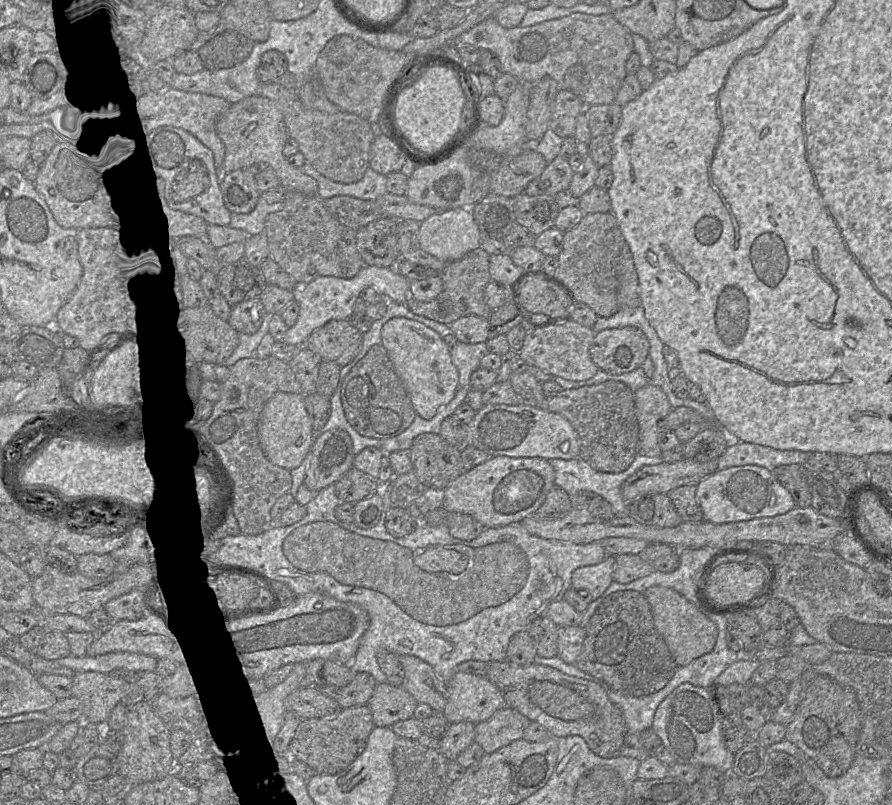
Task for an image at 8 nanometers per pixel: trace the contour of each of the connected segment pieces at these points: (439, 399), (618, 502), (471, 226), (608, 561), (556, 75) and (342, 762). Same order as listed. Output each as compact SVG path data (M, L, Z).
M404 317L387 321L382 327L381 338L394 371L405 387L416 413L423 419L432 419L441 407L454 398L459 388L459 372L452 362L451 348L433 329Z
M638 453L631 465L624 471L619 473L606 473L593 469L581 458L574 458L571 460L550 459L548 460L555 472L555 484L564 489L569 496L574 496L577 492L586 490L592 491L603 497L608 501L613 509L615 515L627 515L628 504L625 502L621 487L625 480L633 475L638 469L643 466L659 464L662 462L660 455L645 455Z
M456 208L437 212L421 222L419 243L428 254L444 262L453 262L481 247L481 234L471 209Z
M607 556L602 562L579 567L572 573L571 587L585 589L592 600L599 598L613 581L615 556Z
M576 12L563 18L514 28L505 28L490 17L460 34L451 44L469 44L492 52L502 64L503 71L515 76L521 83L537 83L551 78L563 85L568 69L581 65L589 83L580 98L590 105L615 102L628 74L626 62L634 52L632 33L615 19L612 12L601 15Z
M368 704L342 708L333 717L302 719L288 743L288 753L306 763L315 774L334 775L362 753L374 727Z

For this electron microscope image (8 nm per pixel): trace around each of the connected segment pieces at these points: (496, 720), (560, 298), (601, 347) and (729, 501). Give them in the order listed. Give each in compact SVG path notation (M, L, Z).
M510 707L496 711L489 719L475 724L475 742L486 754L523 737L530 720Z
M533 275L522 279L518 299L525 310L544 313L550 318L565 316L570 309L570 300L561 288Z
M624 326L597 332L589 354L600 370L620 375L641 367L649 355L649 347L649 341L641 329Z
M744 465L717 470L696 485L703 520L716 524L773 517L796 507L790 492L765 467Z

